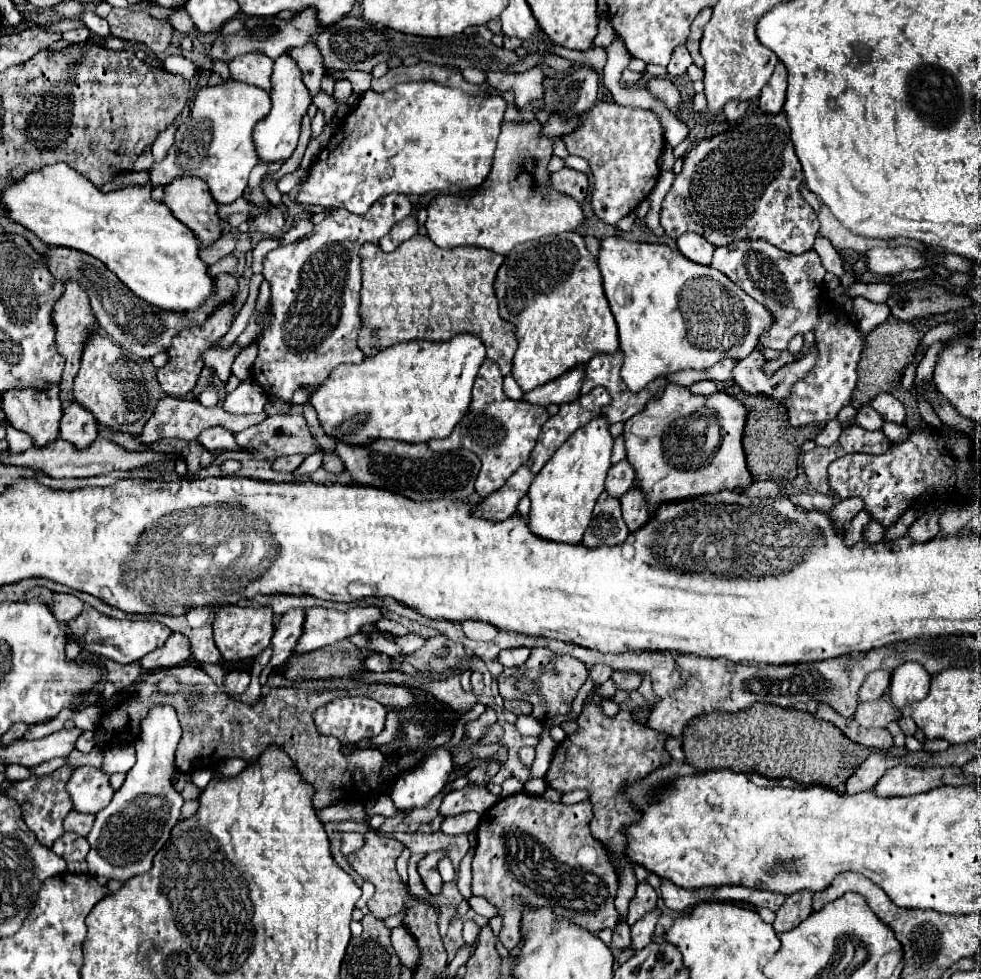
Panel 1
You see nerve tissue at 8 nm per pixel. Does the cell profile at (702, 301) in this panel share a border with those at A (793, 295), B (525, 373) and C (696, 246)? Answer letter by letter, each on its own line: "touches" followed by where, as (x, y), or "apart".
A: touches (748, 296)
B: touches (609, 304)
C: touches (691, 260)

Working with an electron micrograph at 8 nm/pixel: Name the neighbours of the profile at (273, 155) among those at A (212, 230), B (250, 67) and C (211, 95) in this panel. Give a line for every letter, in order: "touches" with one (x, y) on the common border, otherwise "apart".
A: apart
B: touches (271, 76)
C: touches (257, 124)

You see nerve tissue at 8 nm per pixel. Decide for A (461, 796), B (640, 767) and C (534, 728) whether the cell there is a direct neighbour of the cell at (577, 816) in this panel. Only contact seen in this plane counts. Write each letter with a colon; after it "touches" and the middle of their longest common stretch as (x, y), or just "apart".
A: touches (491, 806)
B: touches (590, 829)
C: apart

